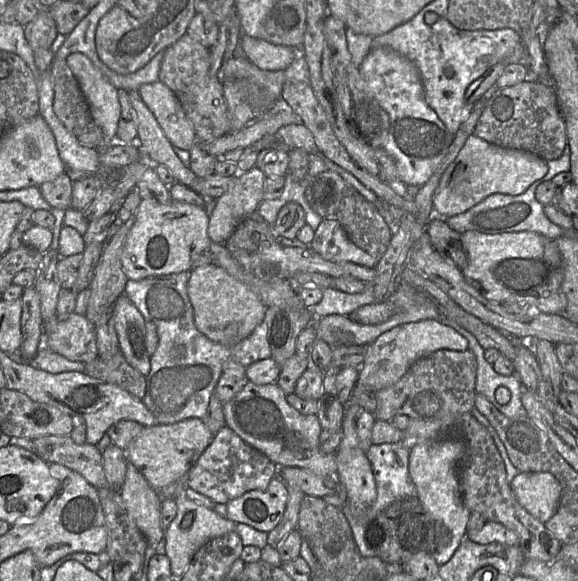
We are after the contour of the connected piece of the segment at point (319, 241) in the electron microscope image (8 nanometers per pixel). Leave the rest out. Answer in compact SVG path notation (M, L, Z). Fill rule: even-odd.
M334 217L321 221L314 231L309 247L323 259L331 262L350 262L367 268L375 268L379 261L352 243Z

